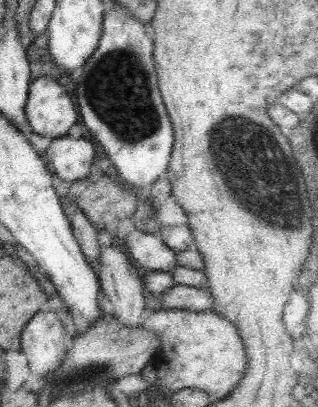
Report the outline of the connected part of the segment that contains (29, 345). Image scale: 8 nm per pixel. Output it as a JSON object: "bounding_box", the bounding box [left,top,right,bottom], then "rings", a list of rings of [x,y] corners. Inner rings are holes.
{"bounding_box":[18,306,70,380],"rings":[[[44,306],[33,314],[21,330],[18,352],[25,356],[31,374],[42,380],[45,373],[60,363],[70,339],[55,310]]]}

